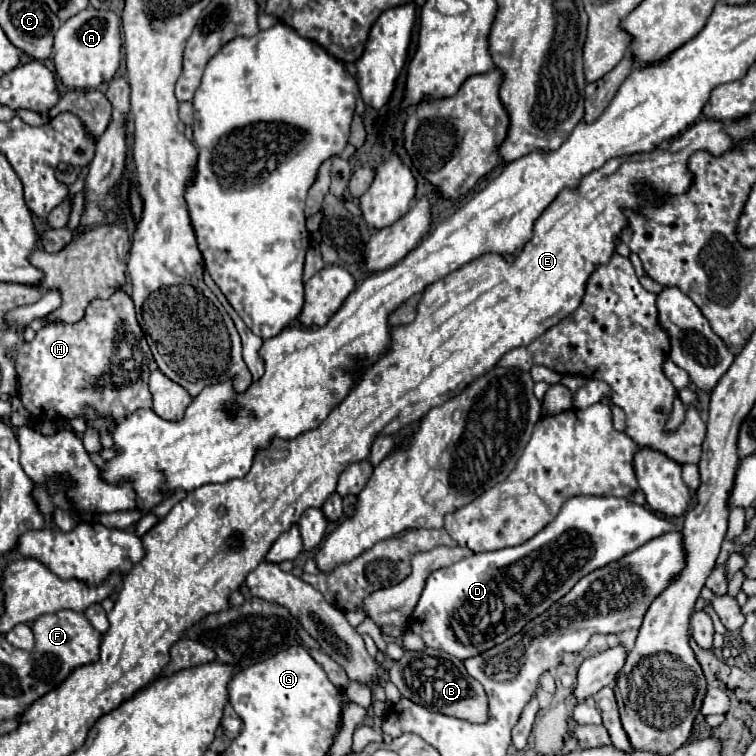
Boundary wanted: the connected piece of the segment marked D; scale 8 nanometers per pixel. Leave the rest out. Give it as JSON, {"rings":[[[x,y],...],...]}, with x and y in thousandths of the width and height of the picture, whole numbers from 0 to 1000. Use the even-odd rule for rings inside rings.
{"rings":[[[759,656],[728,693],[698,717],[624,733],[571,757],[540,831],[553,839],[566,857],[587,860],[608,873],[627,870],[685,839],[704,817],[751,786],[757,775],[783,754],[825,738],[825,733],[833,733],[889,698],[889,688],[873,685],[828,659]]]}

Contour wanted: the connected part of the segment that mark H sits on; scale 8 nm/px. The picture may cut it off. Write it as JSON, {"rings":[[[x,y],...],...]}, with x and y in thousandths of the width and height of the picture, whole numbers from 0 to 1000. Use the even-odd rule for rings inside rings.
{"rings":[[[156,384],[143,397],[119,399],[106,426],[66,429],[48,439],[48,447],[40,452],[40,519],[24,519],[24,526],[45,556],[108,553],[116,563],[111,577],[114,595],[132,598],[132,574],[114,550],[114,540],[151,558],[183,540],[201,540],[196,516],[201,489],[206,489],[206,479],[180,426],[175,394]],[[130,503],[132,513],[127,513]]]}

